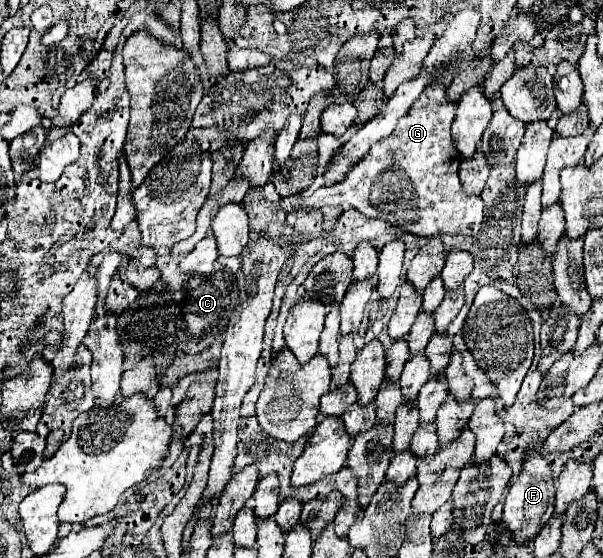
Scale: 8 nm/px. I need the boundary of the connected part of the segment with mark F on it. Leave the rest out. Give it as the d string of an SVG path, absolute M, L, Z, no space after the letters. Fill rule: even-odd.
M531 450L525 454L525 464L521 468L519 478L509 488L501 522L515 534L515 542L531 542L539 534L543 524L553 516L553 506L555 506L555 482L551 466L547 460L543 460L543 456L537 450Z

